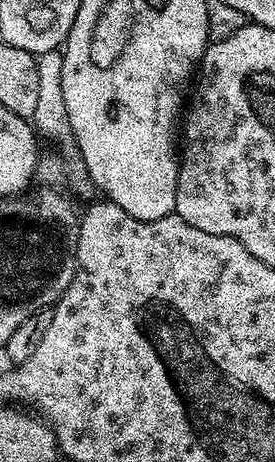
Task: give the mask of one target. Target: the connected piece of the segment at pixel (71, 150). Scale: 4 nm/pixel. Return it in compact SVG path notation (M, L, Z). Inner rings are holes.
M49 51L37 56L38 72L40 73L40 102L36 104L36 113L32 120L32 126L43 140L51 139L54 143L62 146L62 155L67 159L66 167L62 164L62 159L58 155L43 154L38 161L36 179L42 185L58 185L58 182L67 175L70 178L70 187L76 196L91 200L96 193L94 182L90 179L88 169L82 160L82 154L78 152L78 146L72 133L72 125L68 125L68 109L64 109L64 61L62 51ZM94 194L94 196L92 196Z

